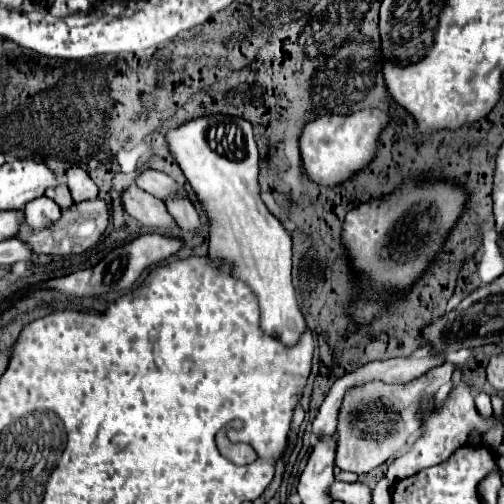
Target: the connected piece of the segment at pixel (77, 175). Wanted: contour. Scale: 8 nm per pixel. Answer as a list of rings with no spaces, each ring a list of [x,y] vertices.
[[[70,168],[66,172],[68,178],[68,188],[72,192],[74,202],[84,202],[84,200],[92,200],[98,196],[98,188],[96,184],[90,180],[90,176],[82,170],[82,168]]]

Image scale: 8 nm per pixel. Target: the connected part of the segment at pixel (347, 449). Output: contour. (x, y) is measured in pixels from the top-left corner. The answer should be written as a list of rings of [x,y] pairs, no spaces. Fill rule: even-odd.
[[[442,364],[440,368],[432,368],[432,372],[408,382],[408,384],[384,384],[380,380],[374,382],[366,382],[362,386],[354,386],[346,392],[342,406],[340,406],[340,414],[338,414],[338,448],[336,448],[336,466],[340,470],[348,470],[348,472],[356,472],[356,474],[366,474],[372,472],[374,468],[378,468],[380,464],[384,464],[386,460],[390,460],[398,450],[404,448],[408,436],[420,428],[422,422],[422,406],[424,402],[432,400],[436,396],[436,392],[440,390],[442,384],[448,384],[452,380],[452,372],[454,372],[454,364]]]

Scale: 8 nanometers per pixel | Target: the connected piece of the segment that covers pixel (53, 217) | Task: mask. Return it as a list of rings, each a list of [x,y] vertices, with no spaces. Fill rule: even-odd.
[[[42,196],[42,198],[28,202],[24,208],[24,214],[26,214],[26,224],[32,230],[42,230],[48,224],[60,220],[62,210],[60,210],[60,206],[54,204],[54,200],[48,200],[46,196]]]

